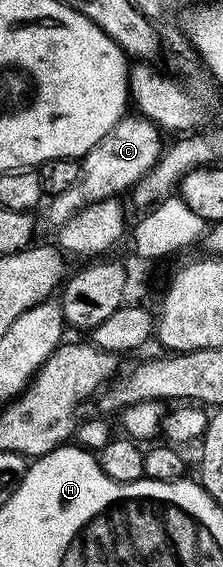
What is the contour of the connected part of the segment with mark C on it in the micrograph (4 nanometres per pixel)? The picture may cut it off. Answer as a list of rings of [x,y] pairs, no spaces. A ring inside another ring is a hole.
[[[139,114],[125,115],[119,120],[80,160],[80,177],[76,187],[70,190],[62,190],[62,194],[51,197],[48,203],[48,220],[53,226],[66,223],[71,216],[81,212],[87,204],[93,204],[99,200],[110,200],[119,197],[119,192],[127,193],[134,187],[147,172],[158,162],[162,151],[160,144],[161,129],[155,124],[145,120]]]

